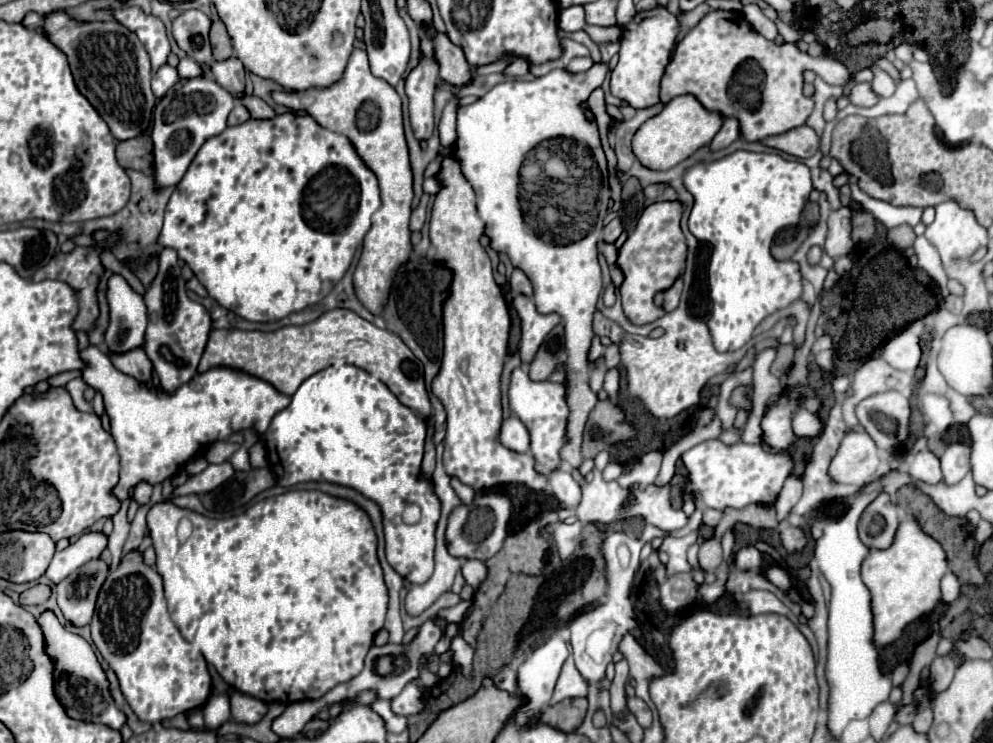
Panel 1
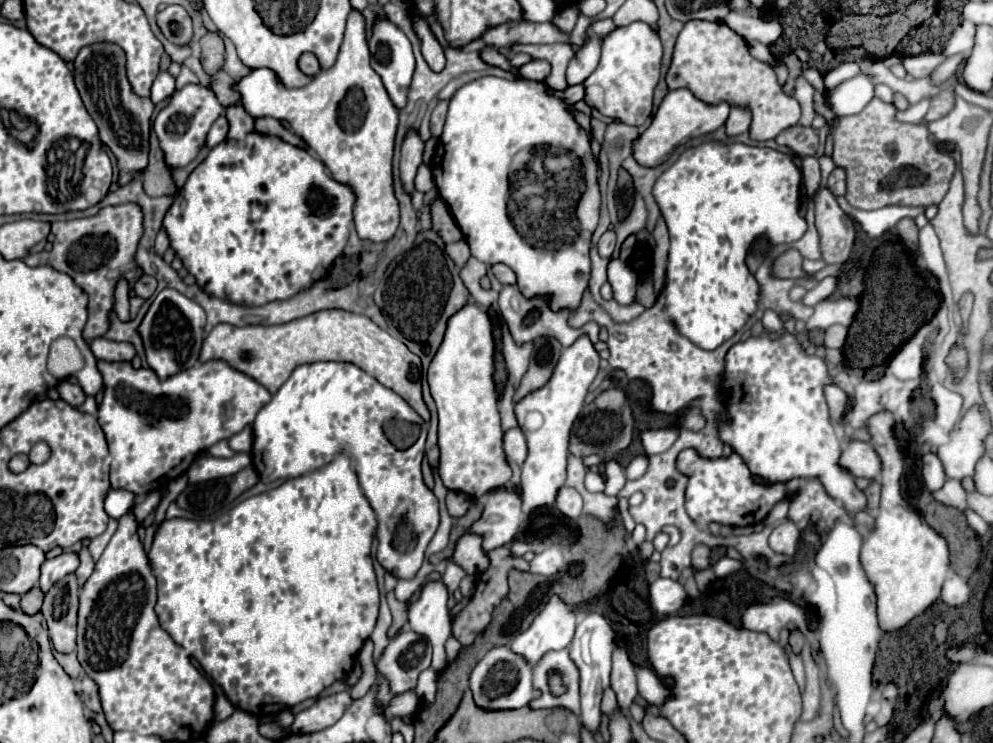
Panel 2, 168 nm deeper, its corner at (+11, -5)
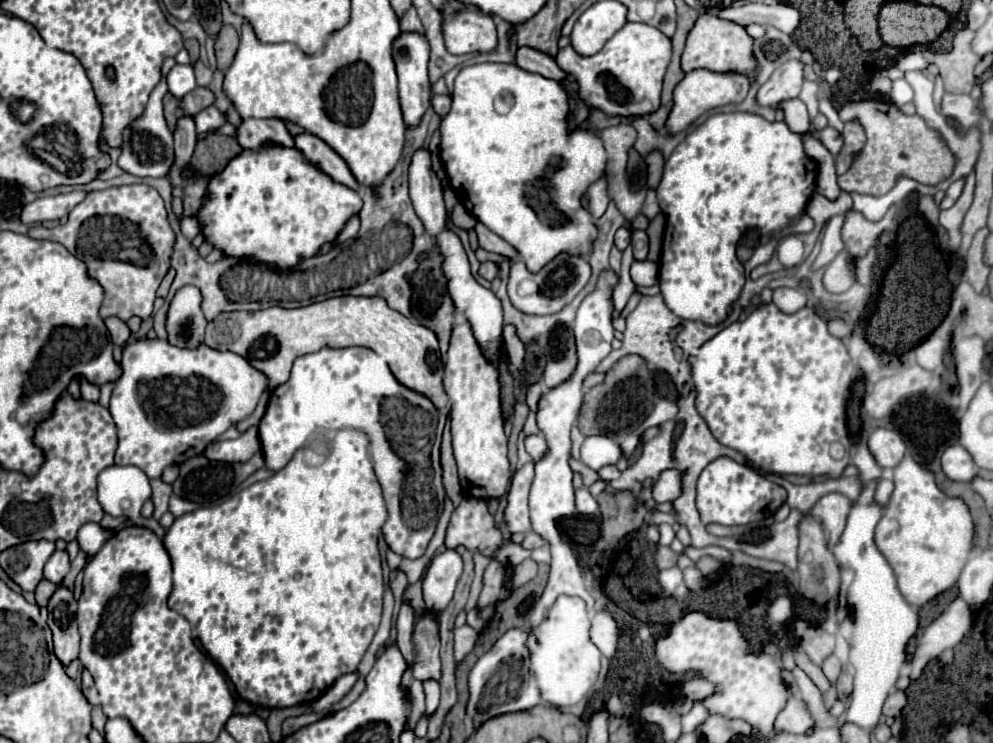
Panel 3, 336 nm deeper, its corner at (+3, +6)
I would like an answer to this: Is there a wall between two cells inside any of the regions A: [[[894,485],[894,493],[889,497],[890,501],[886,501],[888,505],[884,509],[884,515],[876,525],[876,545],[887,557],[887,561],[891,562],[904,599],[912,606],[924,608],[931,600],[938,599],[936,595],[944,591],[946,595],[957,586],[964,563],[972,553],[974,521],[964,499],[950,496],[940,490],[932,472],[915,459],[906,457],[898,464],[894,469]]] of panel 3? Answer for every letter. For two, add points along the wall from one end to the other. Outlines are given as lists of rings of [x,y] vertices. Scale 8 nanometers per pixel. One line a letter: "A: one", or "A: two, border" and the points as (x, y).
A: one

